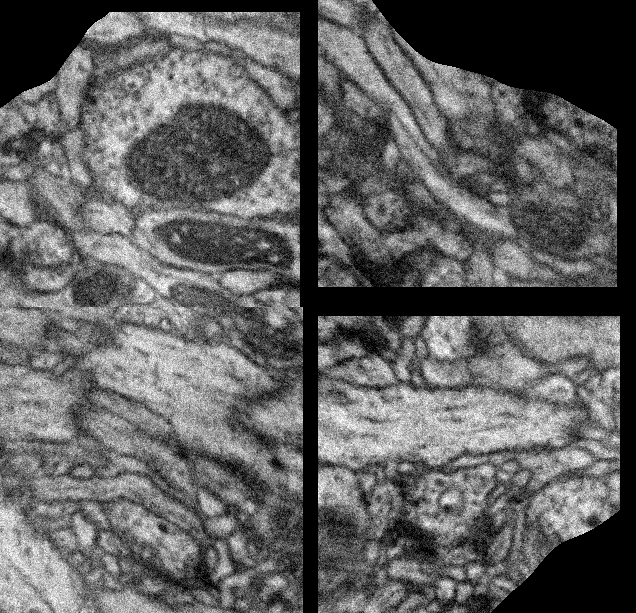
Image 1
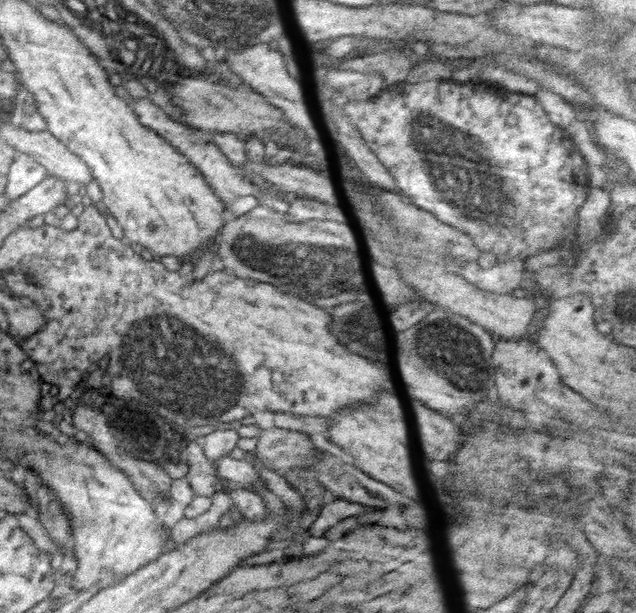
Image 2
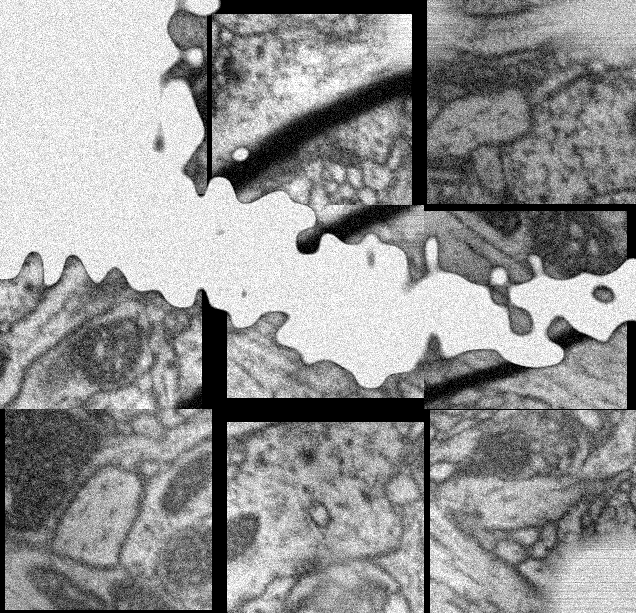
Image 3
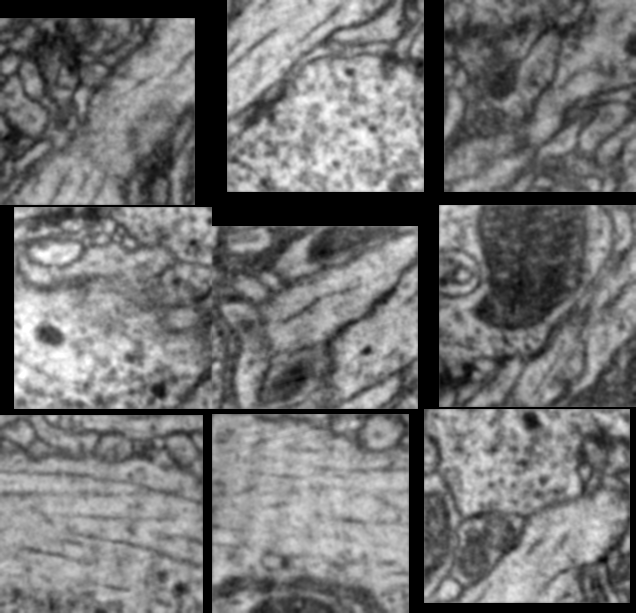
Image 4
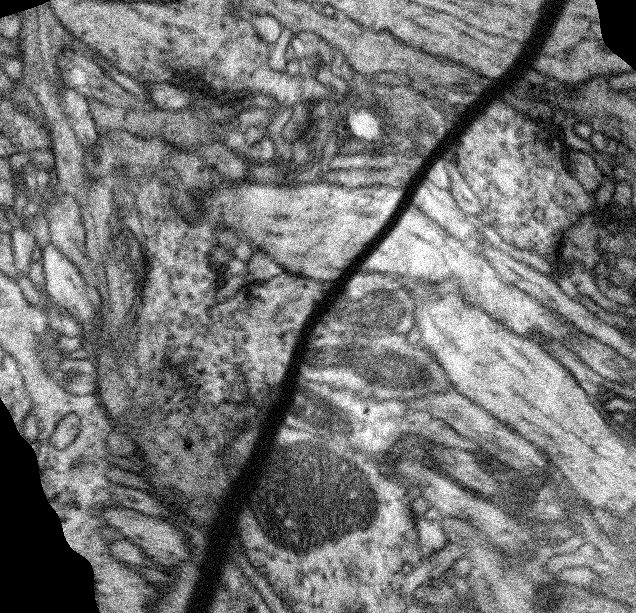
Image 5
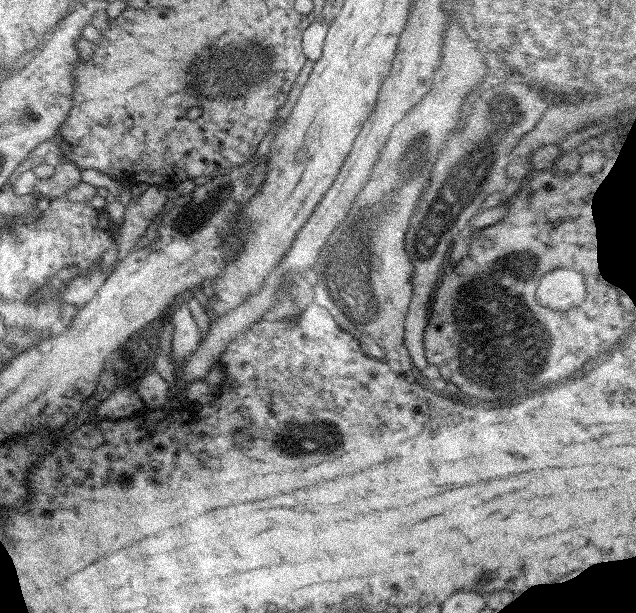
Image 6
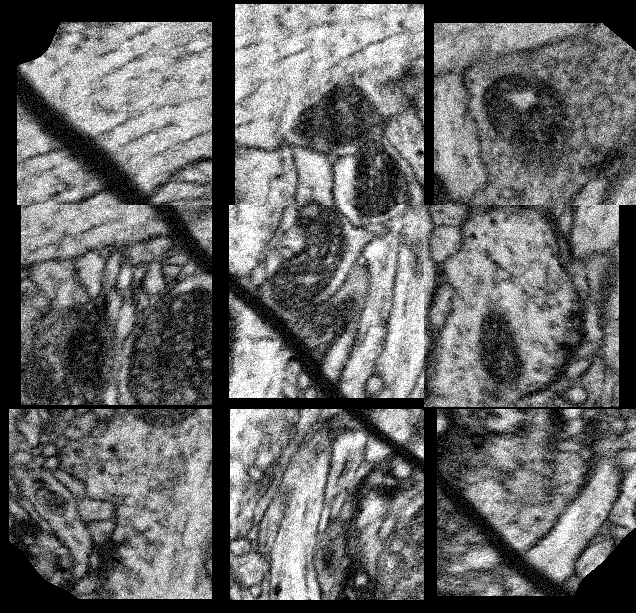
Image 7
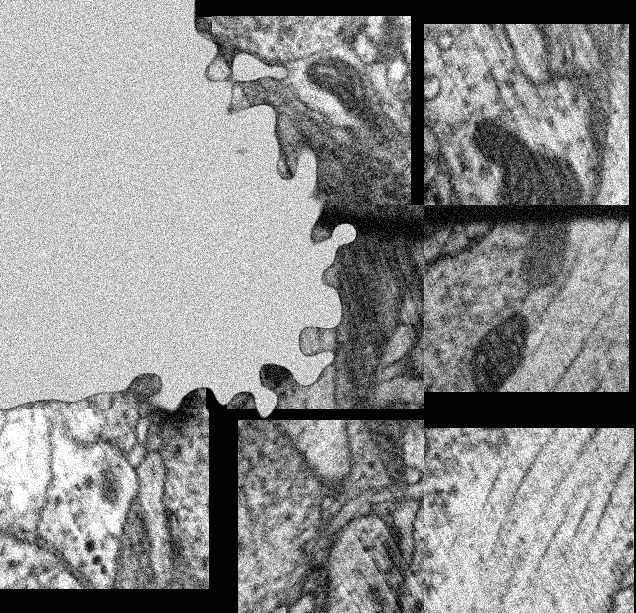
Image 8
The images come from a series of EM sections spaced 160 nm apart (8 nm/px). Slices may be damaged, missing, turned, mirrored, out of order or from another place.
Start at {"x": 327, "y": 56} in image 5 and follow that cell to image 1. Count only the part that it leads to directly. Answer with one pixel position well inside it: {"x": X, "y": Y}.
{"x": 389, "y": 595}

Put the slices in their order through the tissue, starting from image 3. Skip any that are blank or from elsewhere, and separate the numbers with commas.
3, 7, 2, 1, 5, 4, 6, 8

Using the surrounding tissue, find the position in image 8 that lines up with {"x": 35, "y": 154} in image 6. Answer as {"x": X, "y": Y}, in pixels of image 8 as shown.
{"x": 127, "y": 429}

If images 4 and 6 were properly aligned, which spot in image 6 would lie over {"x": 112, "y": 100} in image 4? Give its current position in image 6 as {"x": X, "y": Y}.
{"x": 4, "y": 207}

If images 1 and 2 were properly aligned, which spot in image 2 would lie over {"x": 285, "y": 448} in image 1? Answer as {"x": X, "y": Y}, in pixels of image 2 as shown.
{"x": 238, "y": 340}

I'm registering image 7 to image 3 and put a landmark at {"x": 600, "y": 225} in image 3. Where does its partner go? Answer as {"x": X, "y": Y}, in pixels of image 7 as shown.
{"x": 341, "y": 152}

